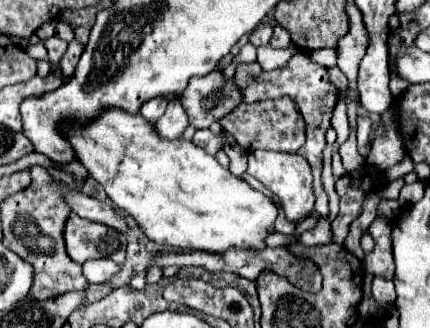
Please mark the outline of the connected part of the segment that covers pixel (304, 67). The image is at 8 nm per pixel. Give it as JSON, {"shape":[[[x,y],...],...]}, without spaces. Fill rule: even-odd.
{"shape":[[[299,52],[295,54],[283,68],[265,72],[261,70],[259,62],[251,62],[251,64],[239,64],[233,76],[239,92],[241,92],[241,102],[249,104],[249,102],[259,102],[259,100],[271,100],[271,98],[279,98],[279,96],[291,96],[295,98],[303,118],[305,118],[305,126],[307,126],[307,142],[299,148],[299,154],[311,164],[313,170],[313,190],[315,190],[315,212],[319,214],[317,226],[309,232],[301,234],[301,244],[307,246],[319,246],[319,244],[329,244],[331,242],[331,228],[329,228],[329,208],[327,208],[327,194],[321,186],[321,152],[325,148],[325,132],[331,128],[331,114],[333,108],[339,100],[339,88],[329,80],[329,72],[325,66],[313,64],[309,60],[307,54]],[[253,76],[257,76],[257,82],[253,80]]]}

